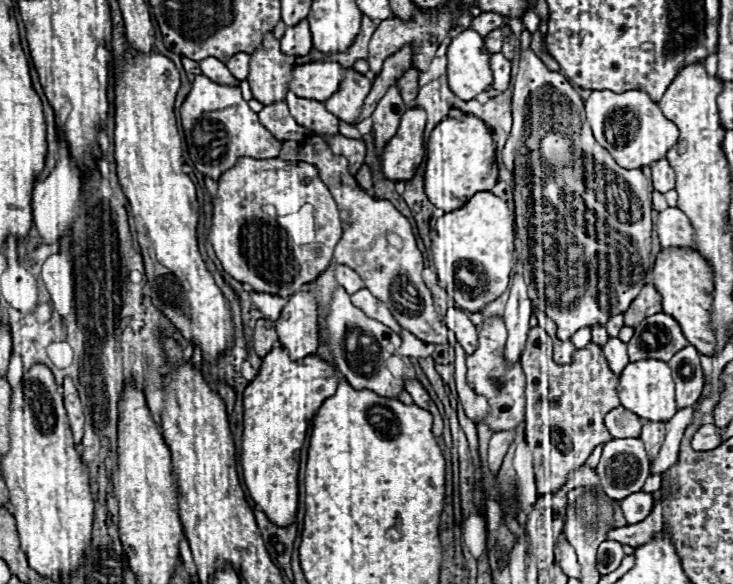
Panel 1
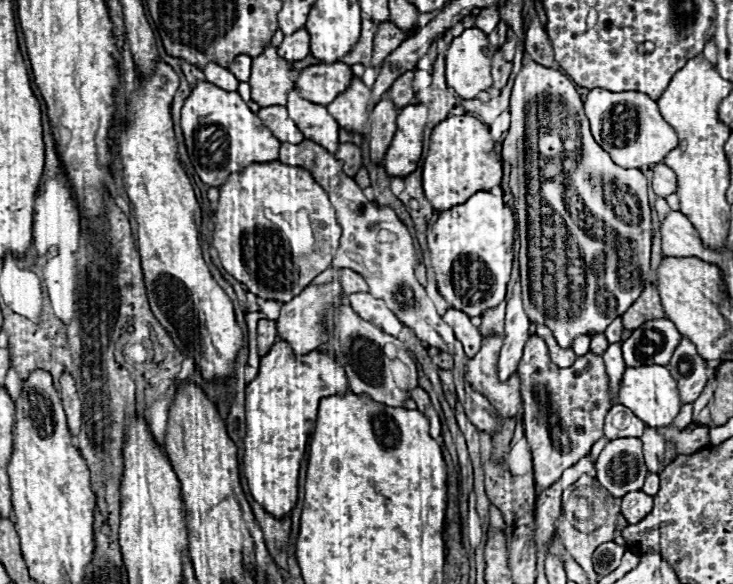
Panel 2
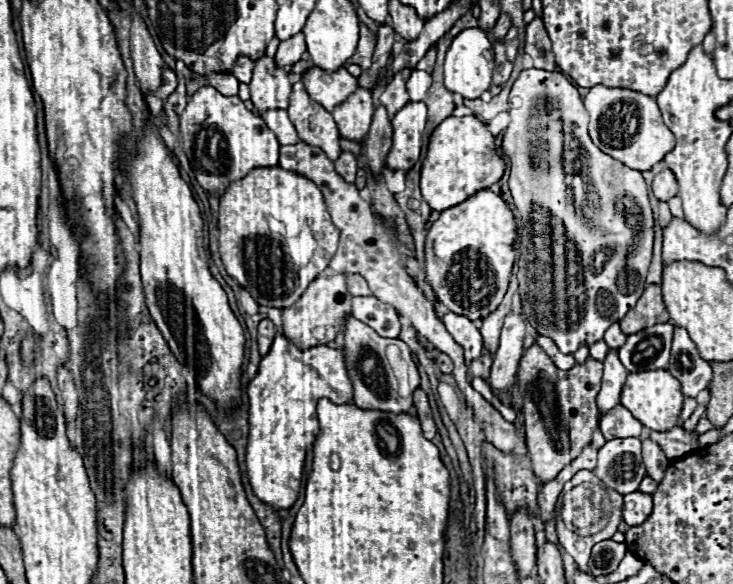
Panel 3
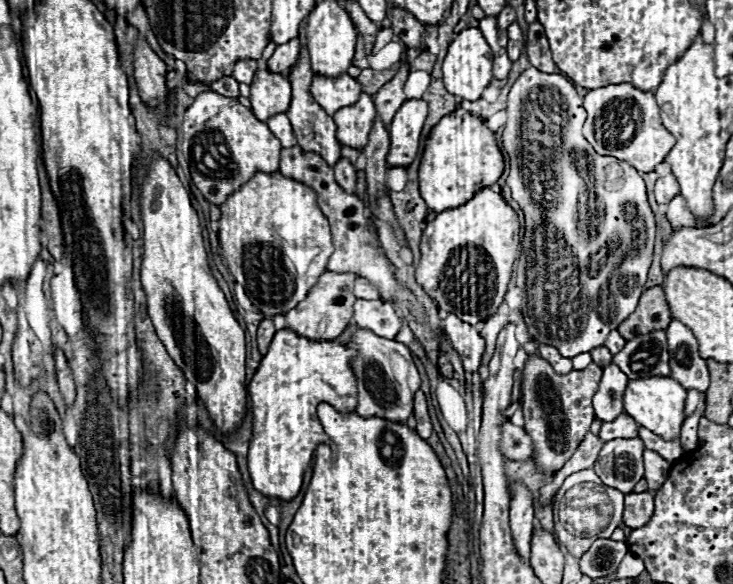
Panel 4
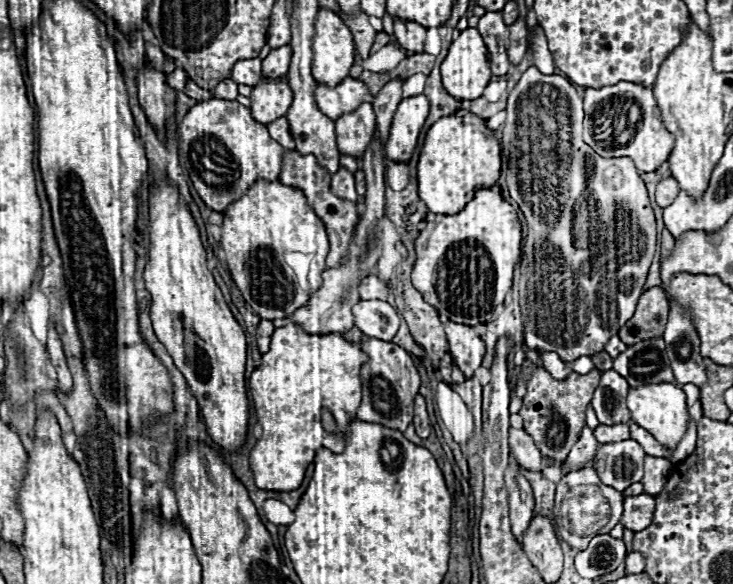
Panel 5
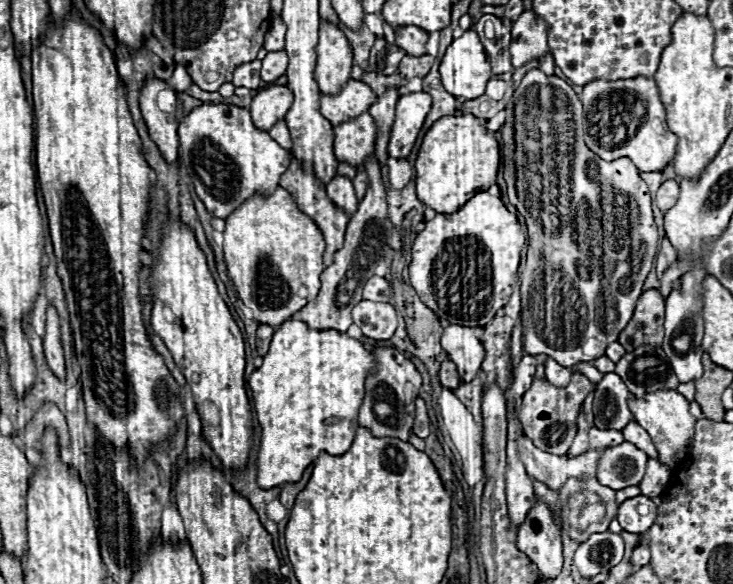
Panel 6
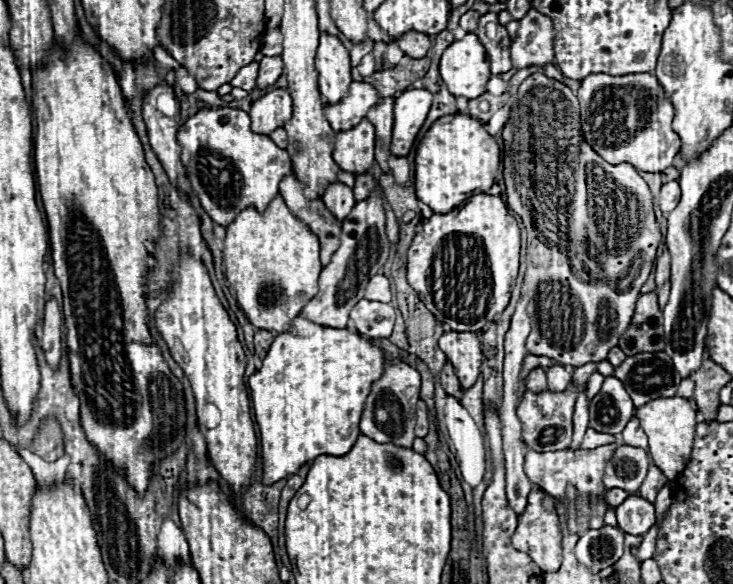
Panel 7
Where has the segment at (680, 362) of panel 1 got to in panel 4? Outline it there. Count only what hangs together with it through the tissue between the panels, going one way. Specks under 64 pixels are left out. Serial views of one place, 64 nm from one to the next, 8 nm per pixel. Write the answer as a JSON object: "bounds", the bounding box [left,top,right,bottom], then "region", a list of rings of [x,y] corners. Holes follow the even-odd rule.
{"bounds":[668,318,710,392],"region":[[[672,318],[668,330],[668,352],[670,352],[670,368],[672,368],[672,378],[678,380],[684,388],[694,388],[704,392],[710,384],[706,360],[700,358],[698,354],[698,340],[682,324],[680,320]]]}

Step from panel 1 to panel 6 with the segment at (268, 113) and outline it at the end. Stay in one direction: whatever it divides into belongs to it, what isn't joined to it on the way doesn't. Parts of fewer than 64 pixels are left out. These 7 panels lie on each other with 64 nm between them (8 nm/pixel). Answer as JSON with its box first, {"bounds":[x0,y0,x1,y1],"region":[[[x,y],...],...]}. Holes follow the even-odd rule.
{"bounds":[268,120,292,150],"region":[[[284,120],[282,122],[278,122],[278,124],[274,124],[274,128],[270,128],[268,130],[268,134],[282,146],[282,148],[286,148],[286,150],[290,150],[292,148],[292,142],[290,142],[290,134],[288,134],[288,128],[286,128],[286,124],[284,124]]]}

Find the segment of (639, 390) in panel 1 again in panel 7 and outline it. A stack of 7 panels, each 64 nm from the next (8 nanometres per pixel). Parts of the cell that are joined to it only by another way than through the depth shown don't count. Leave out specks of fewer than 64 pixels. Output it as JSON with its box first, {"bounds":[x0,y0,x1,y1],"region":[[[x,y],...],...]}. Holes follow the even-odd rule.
{"bounds":[636,396,696,480],"region":[[[674,396],[674,398],[656,398],[650,404],[636,408],[636,416],[640,418],[644,432],[648,434],[650,456],[654,464],[658,464],[658,468],[668,480],[676,480],[684,472],[686,464],[690,462],[690,452],[694,446],[696,412],[690,408],[686,398]]]}

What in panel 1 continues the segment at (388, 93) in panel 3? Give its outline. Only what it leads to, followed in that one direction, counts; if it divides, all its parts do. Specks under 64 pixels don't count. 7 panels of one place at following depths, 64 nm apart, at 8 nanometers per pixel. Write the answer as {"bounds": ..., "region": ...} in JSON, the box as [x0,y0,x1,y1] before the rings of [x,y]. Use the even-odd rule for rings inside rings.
{"bounds":[396,68,418,104],"region":[[[410,68],[398,82],[396,82],[398,90],[400,90],[400,96],[404,100],[404,104],[412,102],[418,94],[418,70],[416,68]]]}

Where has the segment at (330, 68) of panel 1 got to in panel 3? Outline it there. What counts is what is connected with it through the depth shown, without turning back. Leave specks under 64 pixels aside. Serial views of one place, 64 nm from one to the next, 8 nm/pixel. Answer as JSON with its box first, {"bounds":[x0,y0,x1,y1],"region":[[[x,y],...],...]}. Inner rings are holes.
{"bounds":[304,68,358,112],"region":[[[310,68],[304,74],[304,86],[312,100],[332,112],[338,104],[346,102],[356,92],[358,80],[348,74],[346,68],[338,68],[336,72]]]}

